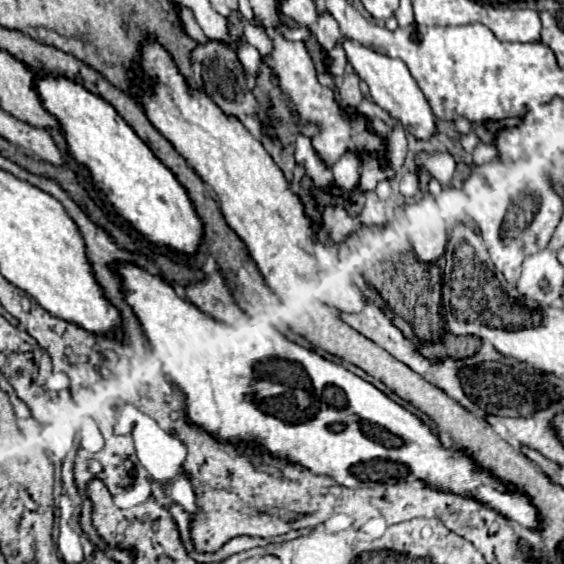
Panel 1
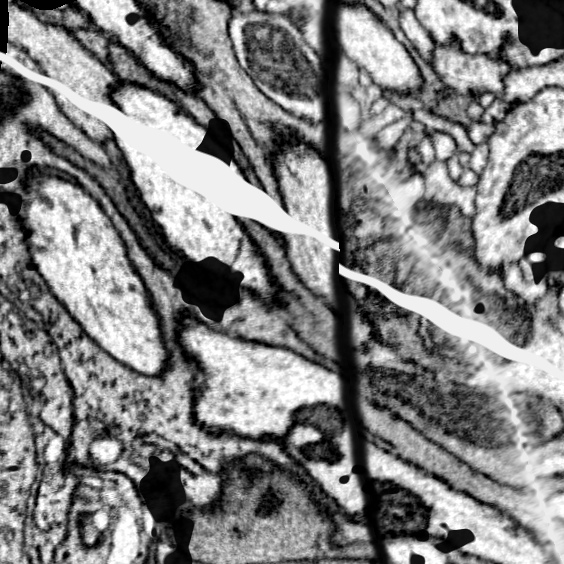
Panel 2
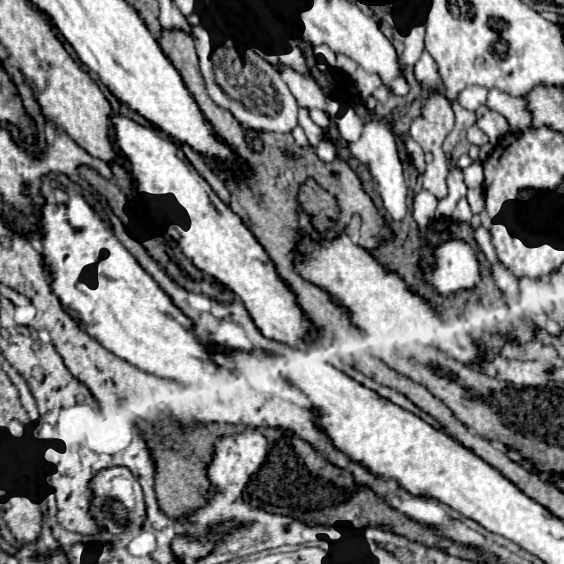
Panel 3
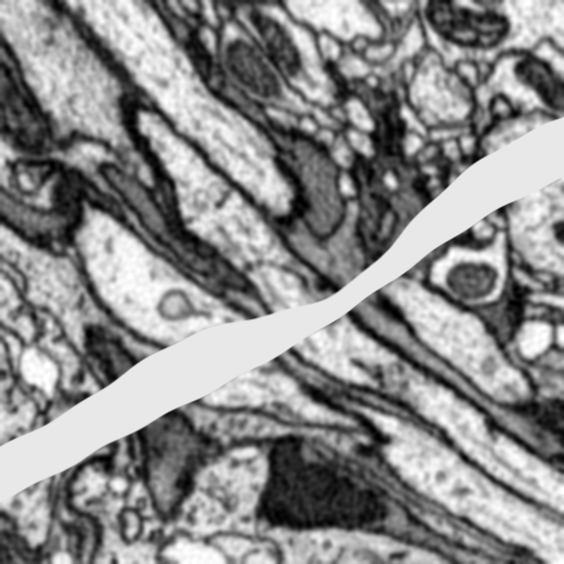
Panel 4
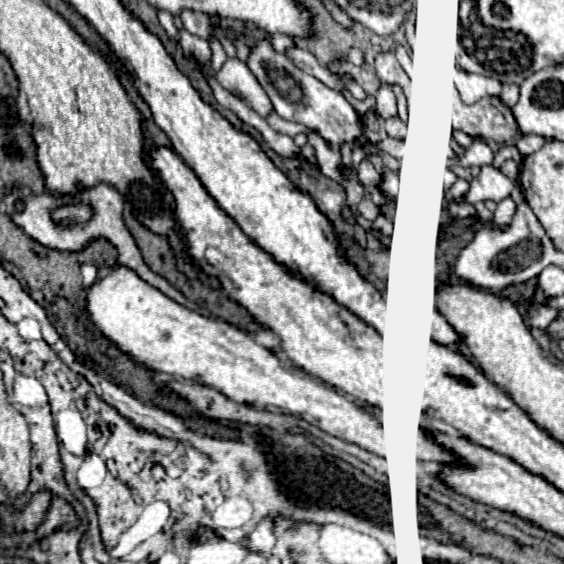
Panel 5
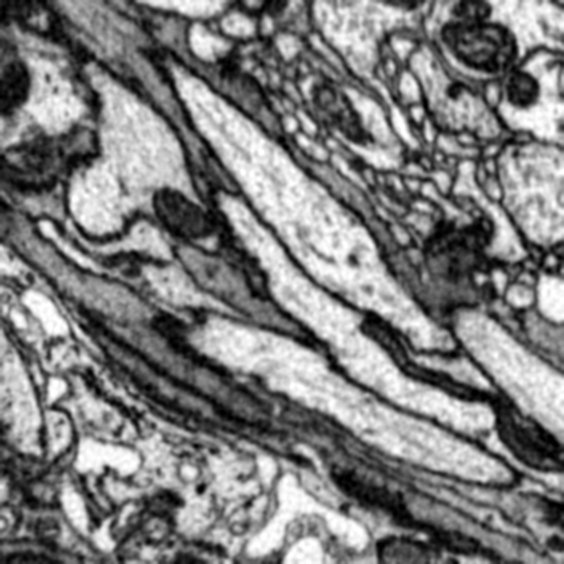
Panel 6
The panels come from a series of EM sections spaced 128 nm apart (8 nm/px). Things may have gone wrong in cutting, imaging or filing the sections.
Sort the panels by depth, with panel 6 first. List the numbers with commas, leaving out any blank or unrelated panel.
6, 5, 4, 3, 2, 1

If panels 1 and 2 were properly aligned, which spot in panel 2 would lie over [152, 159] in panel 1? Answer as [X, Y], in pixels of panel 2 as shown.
[198, 135]

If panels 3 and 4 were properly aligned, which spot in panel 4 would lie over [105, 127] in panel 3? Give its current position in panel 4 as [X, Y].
[102, 105]

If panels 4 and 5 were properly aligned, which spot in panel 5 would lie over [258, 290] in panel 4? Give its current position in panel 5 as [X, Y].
[246, 313]

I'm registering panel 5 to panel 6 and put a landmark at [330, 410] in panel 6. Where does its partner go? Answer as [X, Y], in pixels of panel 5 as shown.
[313, 410]

